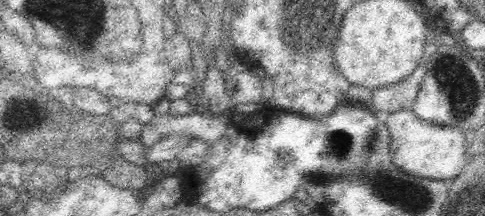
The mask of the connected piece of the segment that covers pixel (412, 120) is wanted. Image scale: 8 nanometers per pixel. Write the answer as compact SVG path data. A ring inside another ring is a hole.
M413 110L391 113L385 124L390 134L391 160L404 173L449 183L463 172L463 167L467 162L464 155L469 141L466 141L466 137L464 133L460 133L460 129L448 127L448 143L430 143L430 141L422 139L426 135L426 131L430 131L430 125L426 125L426 121L420 119Z

